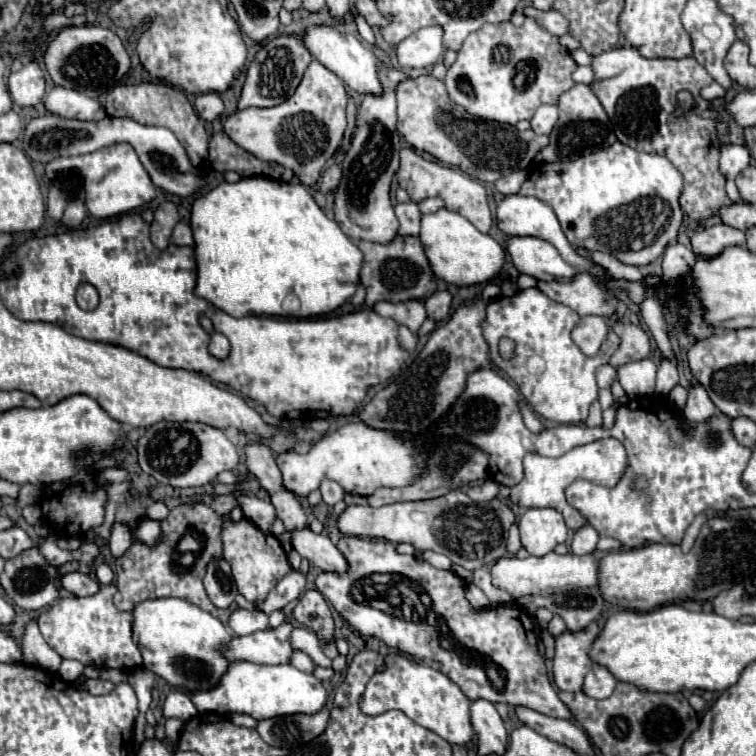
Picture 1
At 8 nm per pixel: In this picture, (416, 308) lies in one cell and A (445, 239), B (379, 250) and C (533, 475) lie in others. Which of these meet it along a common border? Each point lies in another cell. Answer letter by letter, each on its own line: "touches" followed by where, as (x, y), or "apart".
A: apart
B: touches (397, 303)
C: apart

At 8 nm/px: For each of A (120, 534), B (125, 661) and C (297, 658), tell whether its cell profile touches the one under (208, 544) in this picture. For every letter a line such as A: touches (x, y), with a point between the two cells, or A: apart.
A: touches (126, 551)
B: touches (115, 604)
C: apart

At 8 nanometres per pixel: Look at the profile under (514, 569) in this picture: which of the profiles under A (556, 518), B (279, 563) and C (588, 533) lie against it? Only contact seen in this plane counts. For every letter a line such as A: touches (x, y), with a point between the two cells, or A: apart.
A: touches (541, 556)
B: apart
C: touches (582, 554)

